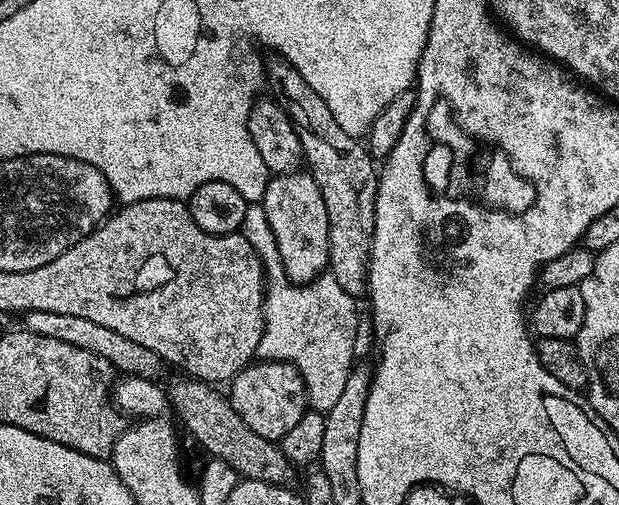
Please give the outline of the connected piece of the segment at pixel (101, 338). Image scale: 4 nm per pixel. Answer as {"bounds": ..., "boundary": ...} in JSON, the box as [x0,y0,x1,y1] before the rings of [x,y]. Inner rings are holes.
{"bounds":[23,312,163,381],"boundary":[[[26,312],[23,320],[25,320],[24,331],[34,332],[47,338],[59,338],[59,342],[85,348],[91,354],[112,364],[118,373],[125,376],[141,376],[143,379],[156,381],[161,368],[163,369],[163,361],[151,350],[147,350],[147,346],[139,346],[139,342],[131,342],[131,338],[123,338],[123,334],[107,330],[107,326],[99,326],[99,322],[87,322],[87,318],[75,318],[75,314],[50,312]]]}

